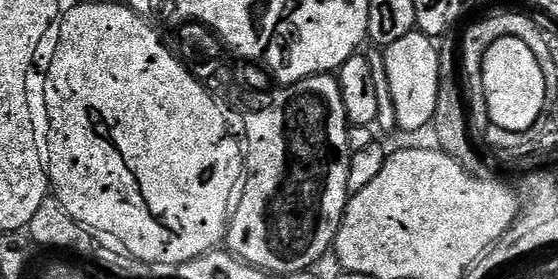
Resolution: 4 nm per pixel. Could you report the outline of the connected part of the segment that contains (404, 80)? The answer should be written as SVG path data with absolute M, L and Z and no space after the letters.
M415 32L396 40L396 44L384 50L388 83L392 102L395 105L397 129L422 130L434 121L437 96L440 88L440 56L435 39L427 34Z

